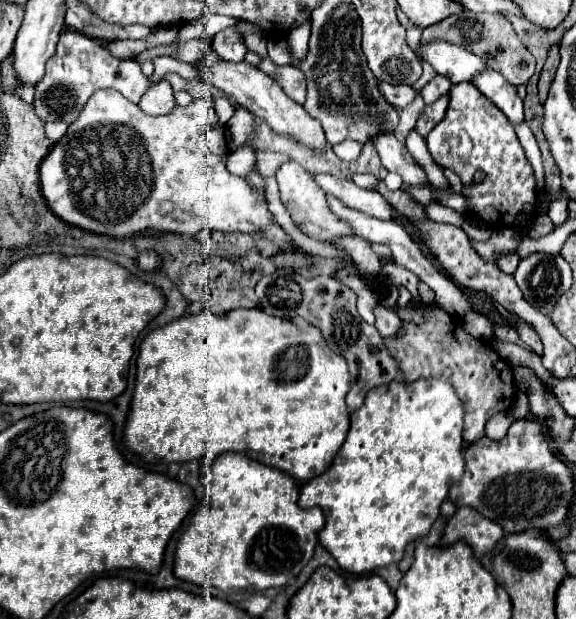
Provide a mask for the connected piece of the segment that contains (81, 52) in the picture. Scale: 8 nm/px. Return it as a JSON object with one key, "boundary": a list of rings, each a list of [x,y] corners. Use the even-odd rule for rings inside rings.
{"boundary":[[[64,30],[60,34],[58,50],[46,64],[46,76],[40,84],[36,84],[36,100],[34,110],[42,122],[64,120],[72,124],[82,112],[88,98],[100,88],[114,88],[130,102],[140,102],[140,98],[150,88],[150,78],[142,74],[140,64],[136,60],[120,60],[114,58],[108,48],[100,46],[98,40],[88,38],[74,30]]]}

